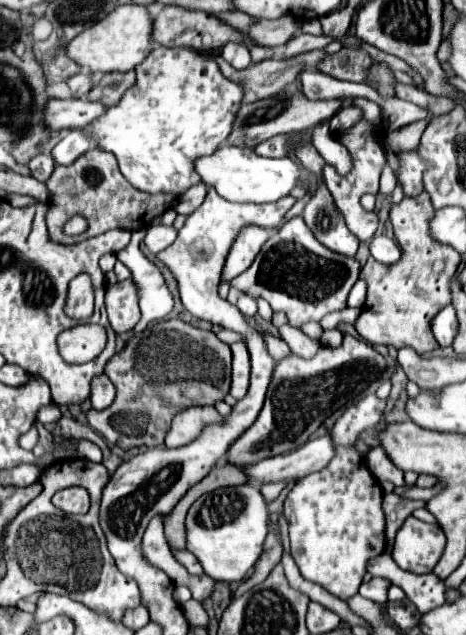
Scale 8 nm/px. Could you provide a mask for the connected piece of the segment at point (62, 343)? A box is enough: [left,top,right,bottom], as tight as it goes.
[57,324,107,364]

